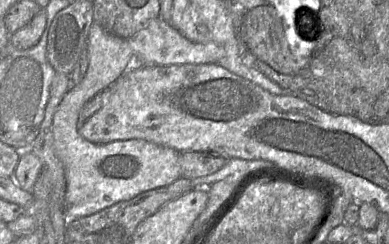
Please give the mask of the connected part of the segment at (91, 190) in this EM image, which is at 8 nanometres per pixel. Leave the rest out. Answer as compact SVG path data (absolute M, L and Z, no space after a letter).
M97 22L90 28L87 50L87 72L83 80L65 94L52 123L54 150L65 171L65 214L68 220L92 215L143 192L168 186L181 177L181 153L172 148L141 139L95 144L81 136L79 113L82 107L111 86L134 63L134 53L127 39L109 33Z

